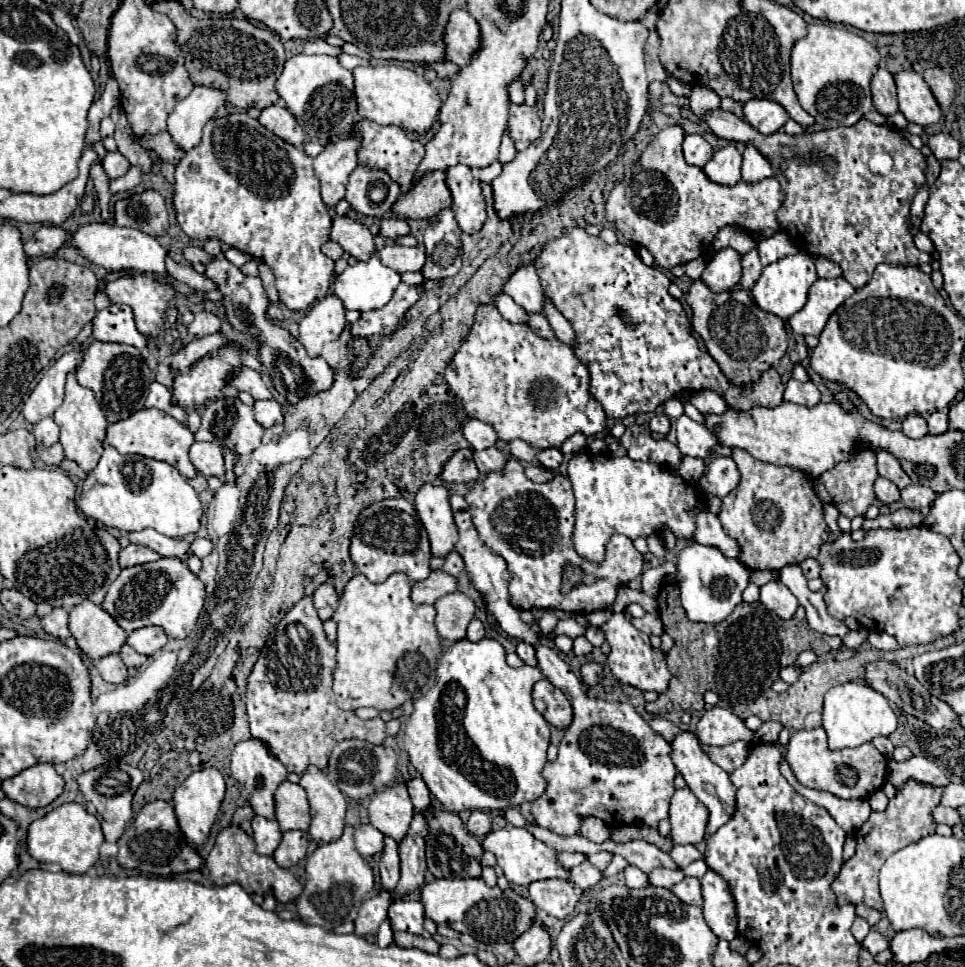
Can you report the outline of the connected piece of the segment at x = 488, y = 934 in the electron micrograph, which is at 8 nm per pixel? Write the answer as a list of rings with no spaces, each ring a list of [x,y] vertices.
[[[434,879],[422,887],[420,901],[424,905],[426,919],[432,919],[436,925],[444,923],[482,943],[512,943],[532,925],[536,911],[532,901],[518,895],[514,889],[508,893],[502,893],[498,887],[488,889],[482,879]]]

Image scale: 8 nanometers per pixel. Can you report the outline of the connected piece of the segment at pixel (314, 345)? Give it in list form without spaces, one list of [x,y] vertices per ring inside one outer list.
[[[336,295],[324,297],[312,305],[308,315],[300,321],[298,341],[304,345],[310,357],[320,357],[324,343],[334,341],[346,327],[344,305]]]

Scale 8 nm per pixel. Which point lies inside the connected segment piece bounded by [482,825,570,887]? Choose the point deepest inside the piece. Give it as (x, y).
(523, 859)

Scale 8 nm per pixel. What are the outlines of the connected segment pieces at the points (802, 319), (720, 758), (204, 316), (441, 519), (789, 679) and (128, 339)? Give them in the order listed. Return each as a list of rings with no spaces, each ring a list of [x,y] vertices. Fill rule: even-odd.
[[[816,279],[808,291],[806,305],[788,319],[790,327],[798,335],[818,337],[828,317],[842,305],[856,289],[844,279]]]
[[[736,741],[736,743],[724,745],[724,747],[710,747],[710,745],[700,743],[700,747],[726,773],[736,771],[748,759],[748,753],[752,749],[752,745],[748,741]]]
[[[202,311],[202,313],[196,313],[194,321],[190,323],[188,327],[188,333],[196,335],[196,337],[204,337],[204,335],[210,335],[210,333],[218,333],[220,331],[220,319],[218,315],[210,313],[210,311]]]
[[[424,485],[416,493],[416,511],[426,527],[434,557],[446,557],[456,545],[456,525],[448,503],[448,491],[442,485]]]
[[[788,665],[788,667],[784,667],[784,669],[780,671],[780,679],[784,679],[786,683],[796,683],[802,671],[806,671],[806,667],[796,667],[796,665]]]
[[[110,305],[92,319],[92,337],[96,341],[126,343],[138,349],[146,347],[148,339],[136,329],[132,309],[128,305]]]

